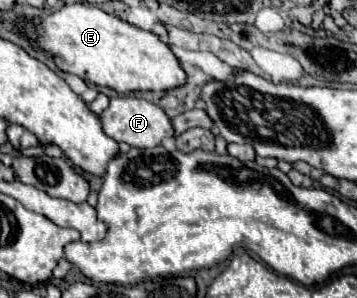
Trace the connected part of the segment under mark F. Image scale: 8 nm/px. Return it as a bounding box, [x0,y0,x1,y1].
[99,96,175,148]

